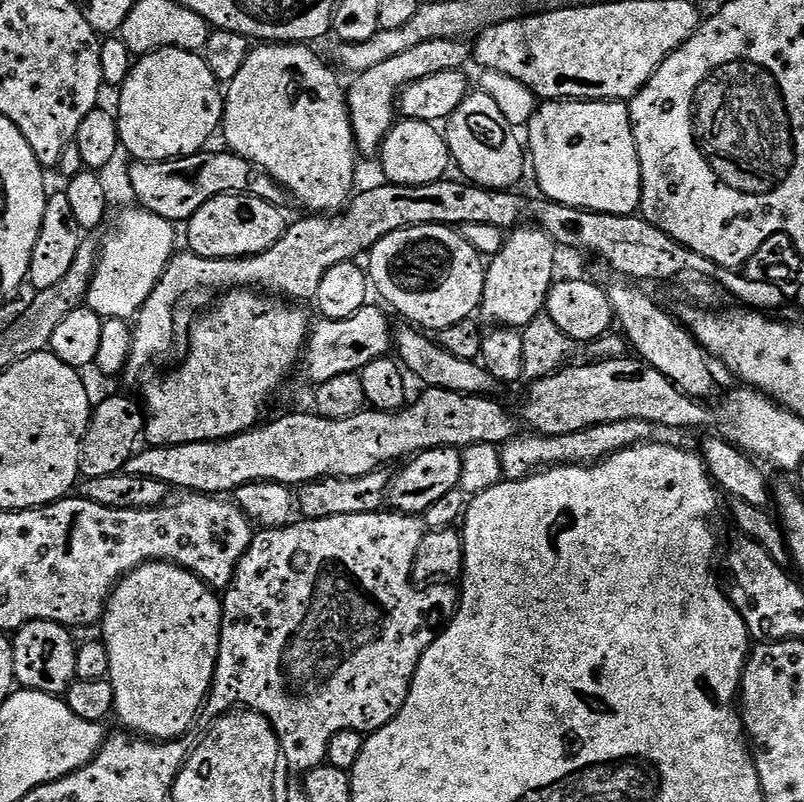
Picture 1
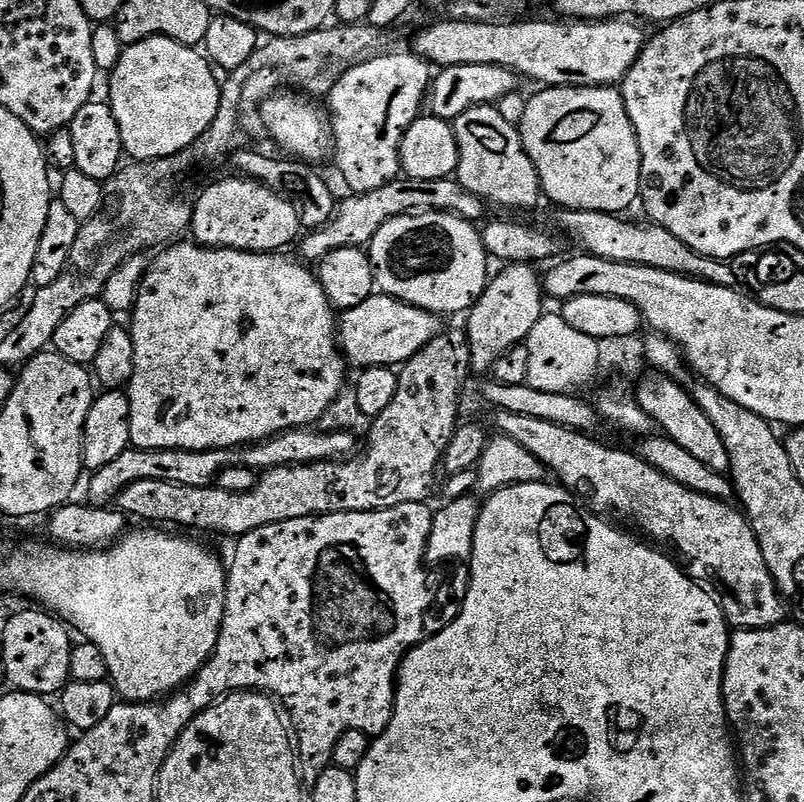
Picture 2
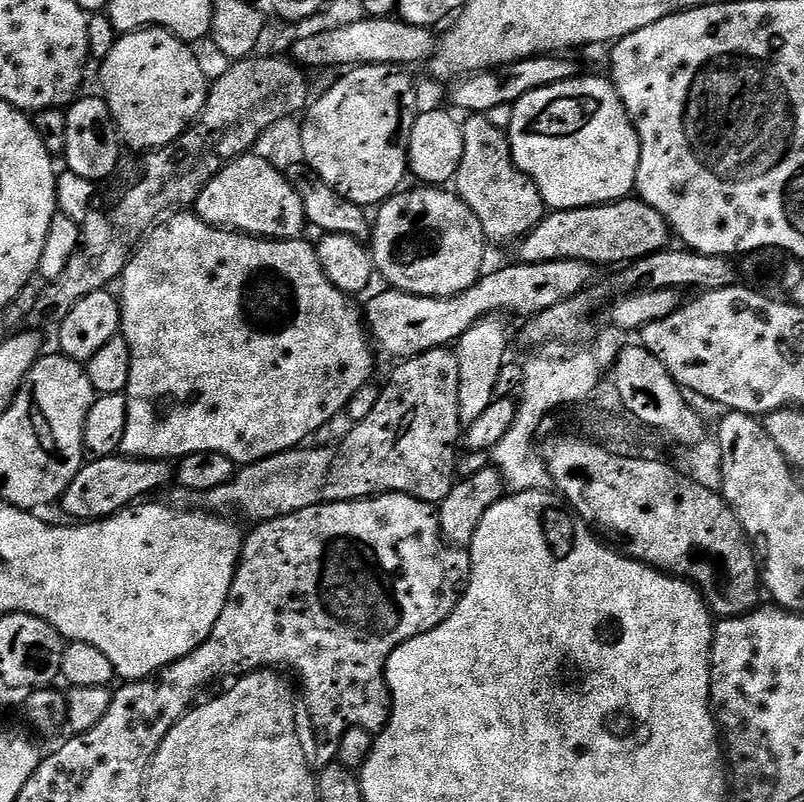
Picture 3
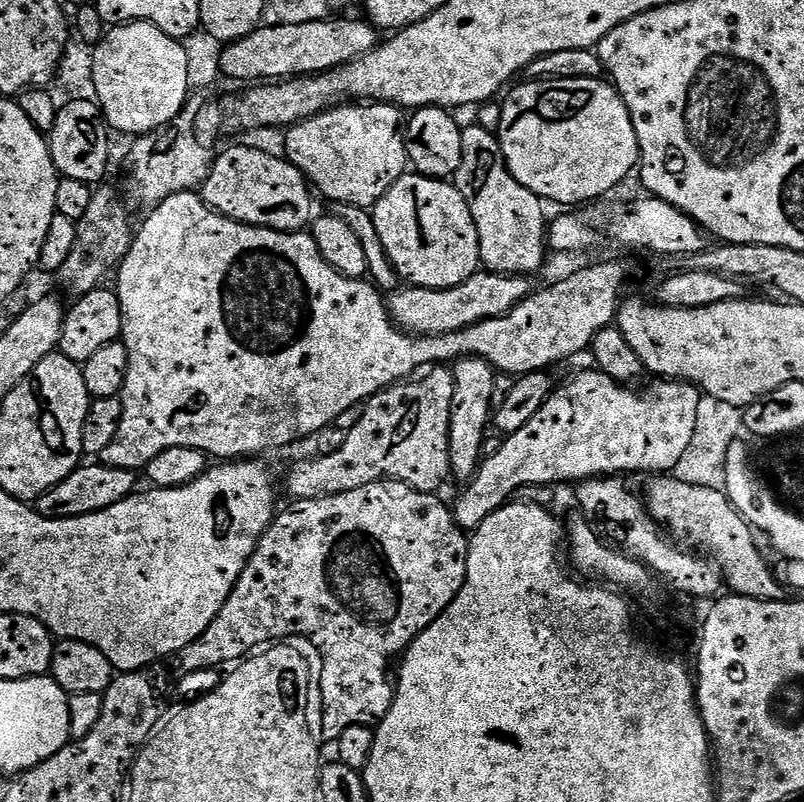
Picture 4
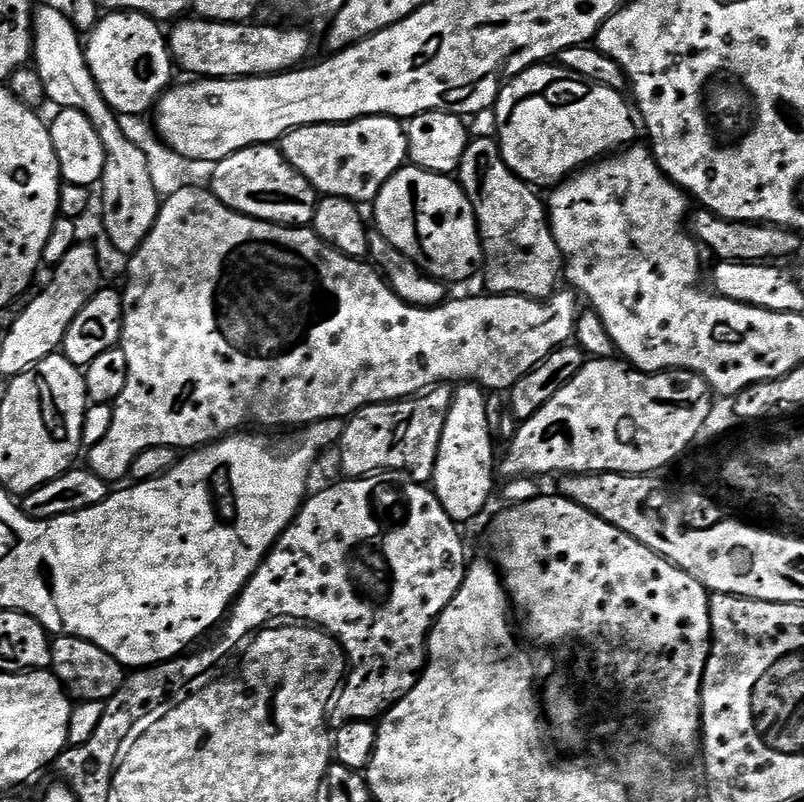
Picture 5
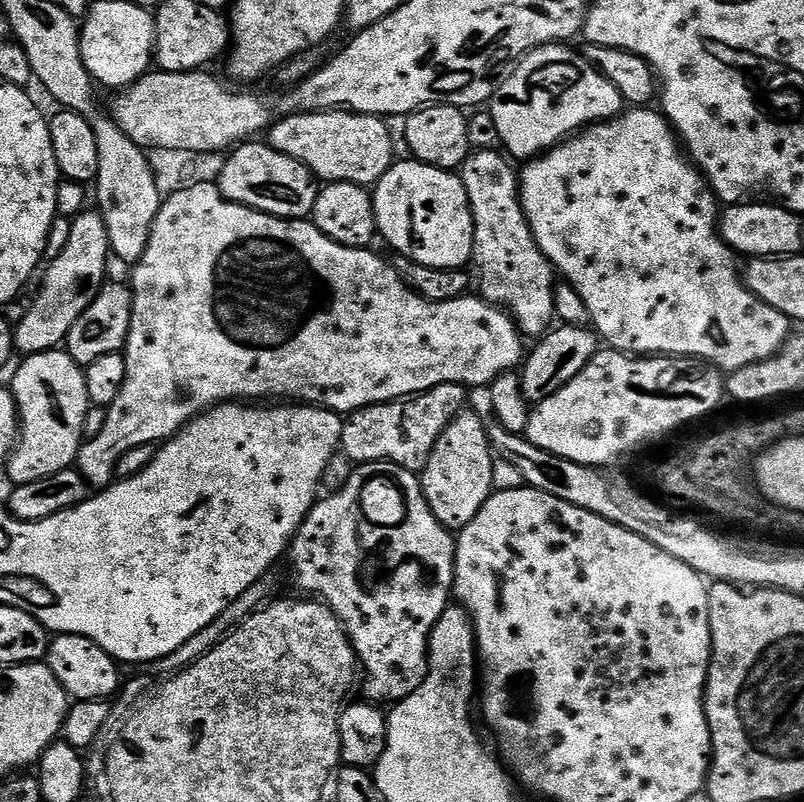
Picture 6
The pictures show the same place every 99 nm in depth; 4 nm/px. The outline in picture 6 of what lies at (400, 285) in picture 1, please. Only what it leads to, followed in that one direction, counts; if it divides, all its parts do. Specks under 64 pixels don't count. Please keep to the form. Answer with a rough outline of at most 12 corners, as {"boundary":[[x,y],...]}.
{"boundary":[[415,158],[374,185],[379,235],[414,264],[473,259],[455,171]]}

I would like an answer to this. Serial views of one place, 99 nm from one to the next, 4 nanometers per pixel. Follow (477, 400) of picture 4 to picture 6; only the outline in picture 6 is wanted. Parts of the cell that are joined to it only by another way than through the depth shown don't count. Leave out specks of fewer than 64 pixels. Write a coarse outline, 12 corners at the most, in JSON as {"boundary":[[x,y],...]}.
{"boundary":[[465,410],[419,473],[434,518],[474,522],[494,491],[481,413]]}

